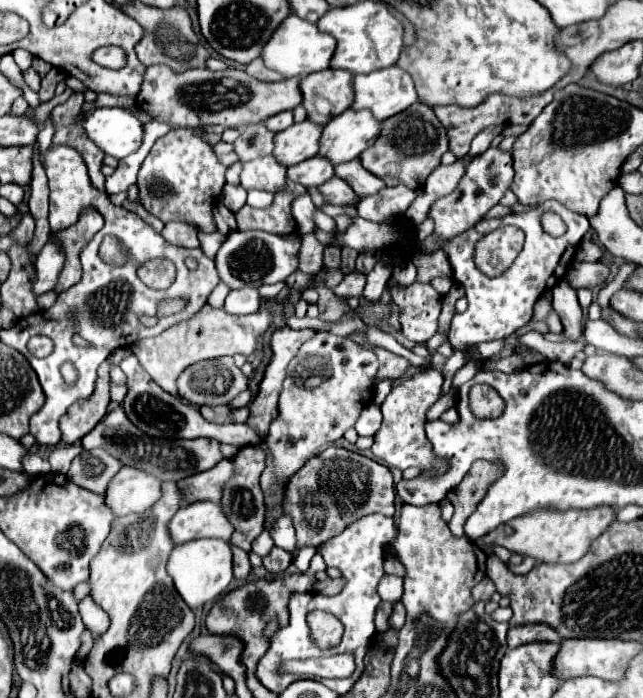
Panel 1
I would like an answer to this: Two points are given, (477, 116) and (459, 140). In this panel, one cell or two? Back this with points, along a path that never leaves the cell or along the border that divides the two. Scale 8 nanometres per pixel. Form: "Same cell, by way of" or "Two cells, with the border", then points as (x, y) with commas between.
Same cell, by way of (466, 137)

